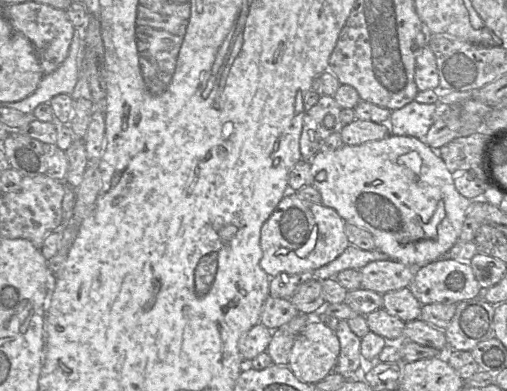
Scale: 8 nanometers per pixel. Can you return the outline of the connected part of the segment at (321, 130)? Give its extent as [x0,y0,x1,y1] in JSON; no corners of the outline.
[300,95,345,160]

